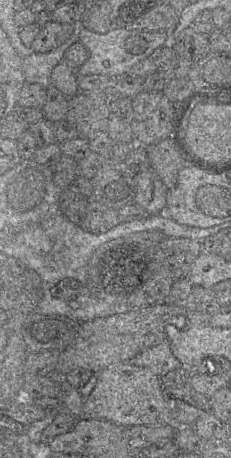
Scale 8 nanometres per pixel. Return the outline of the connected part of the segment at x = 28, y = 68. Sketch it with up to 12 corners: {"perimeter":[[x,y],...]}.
{"perimeter":[[71,36],[57,48],[23,57],[25,82],[50,86],[53,68],[76,42]]}

